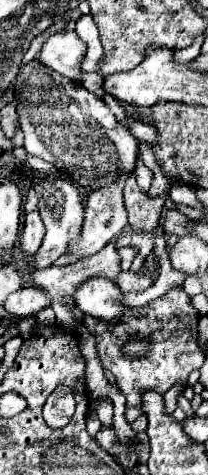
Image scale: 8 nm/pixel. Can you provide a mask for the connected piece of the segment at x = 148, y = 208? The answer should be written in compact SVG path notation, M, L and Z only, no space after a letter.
M130 174L124 188L124 204L128 210L130 230L136 232L154 232L158 226L158 214L162 210L162 202L148 198L136 184L136 176Z

